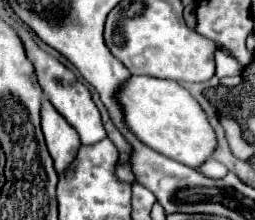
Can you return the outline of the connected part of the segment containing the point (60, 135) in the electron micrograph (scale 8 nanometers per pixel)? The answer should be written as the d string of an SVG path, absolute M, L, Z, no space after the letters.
M43 98L41 106L41 128L47 138L47 148L55 160L57 172L63 172L73 162L73 156L77 156L81 142L77 132L73 132L73 126L69 126L69 122L53 108L47 98Z

